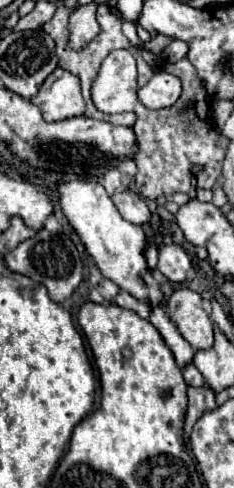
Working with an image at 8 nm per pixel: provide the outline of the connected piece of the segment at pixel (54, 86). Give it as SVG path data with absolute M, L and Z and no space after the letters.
M55 68L39 88L33 104L41 110L47 122L57 122L85 112L85 102L81 96L79 78L63 68Z

